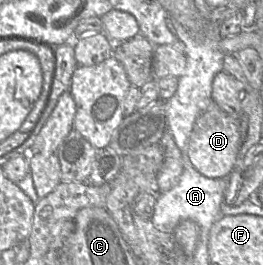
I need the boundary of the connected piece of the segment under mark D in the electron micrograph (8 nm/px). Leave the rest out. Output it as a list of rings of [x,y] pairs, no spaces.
[[[216,103],[201,113],[195,120],[189,137],[187,154],[194,168],[208,178],[228,177],[234,169],[240,150],[241,134],[239,123]]]

